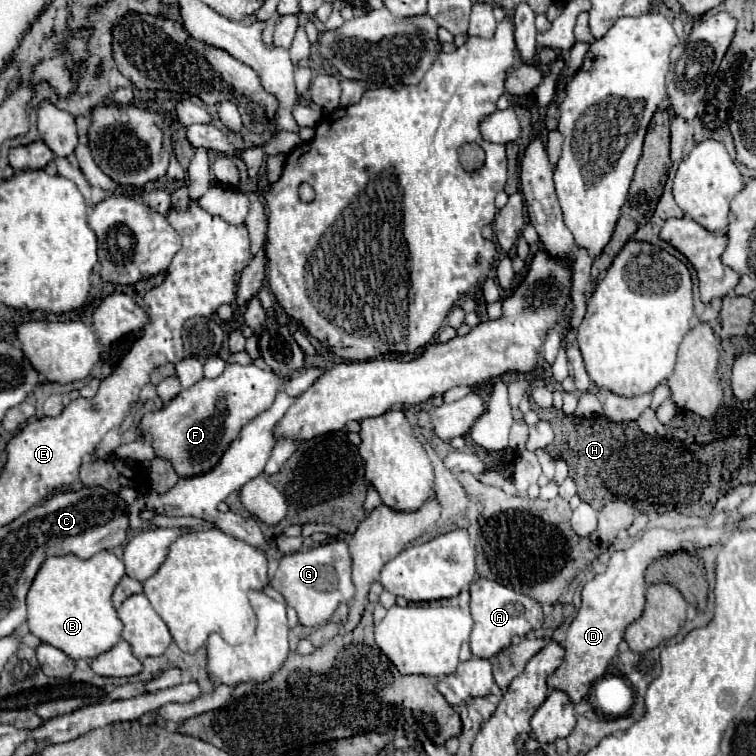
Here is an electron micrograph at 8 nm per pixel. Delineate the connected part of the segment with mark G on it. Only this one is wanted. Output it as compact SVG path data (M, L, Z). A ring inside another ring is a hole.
M330 539L306 553L284 555L278 563L272 587L282 593L286 603L298 613L298 619L306 627L326 623L336 611L338 603L348 603L354 597L354 585L350 579L350 553L344 539Z

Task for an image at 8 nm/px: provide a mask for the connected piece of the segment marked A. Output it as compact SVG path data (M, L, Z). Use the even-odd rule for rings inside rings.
M482 577L470 583L470 611L474 619L474 627L470 633L470 649L472 655L484 659L494 657L498 651L510 645L512 637L526 635L542 621L542 607L534 599Z

